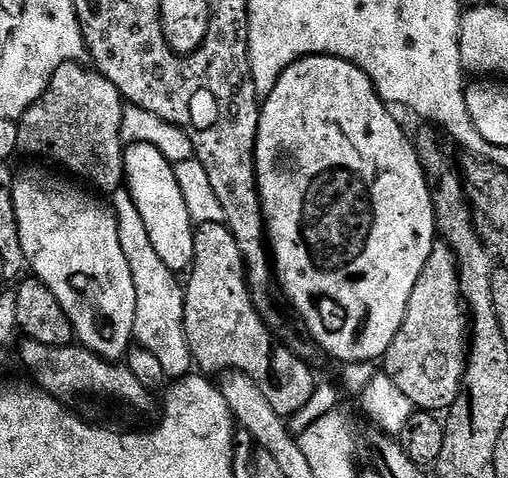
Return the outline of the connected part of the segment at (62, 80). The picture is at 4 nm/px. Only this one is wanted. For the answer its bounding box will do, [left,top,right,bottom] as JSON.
[17,62,126,196]

